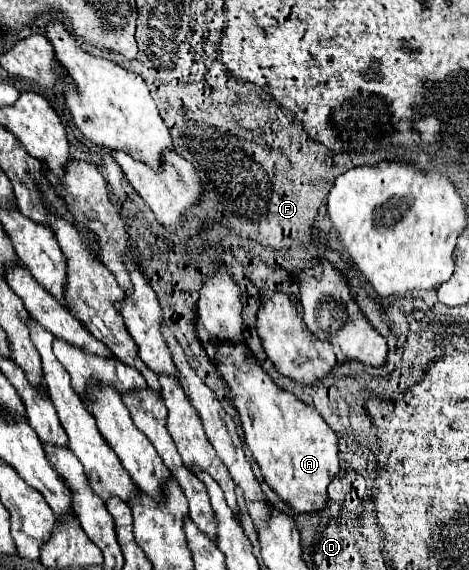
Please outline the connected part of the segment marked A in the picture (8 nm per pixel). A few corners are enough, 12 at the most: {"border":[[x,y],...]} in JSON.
{"border":[[213,341],[245,445],[295,511],[327,507],[337,435],[249,357]]}

